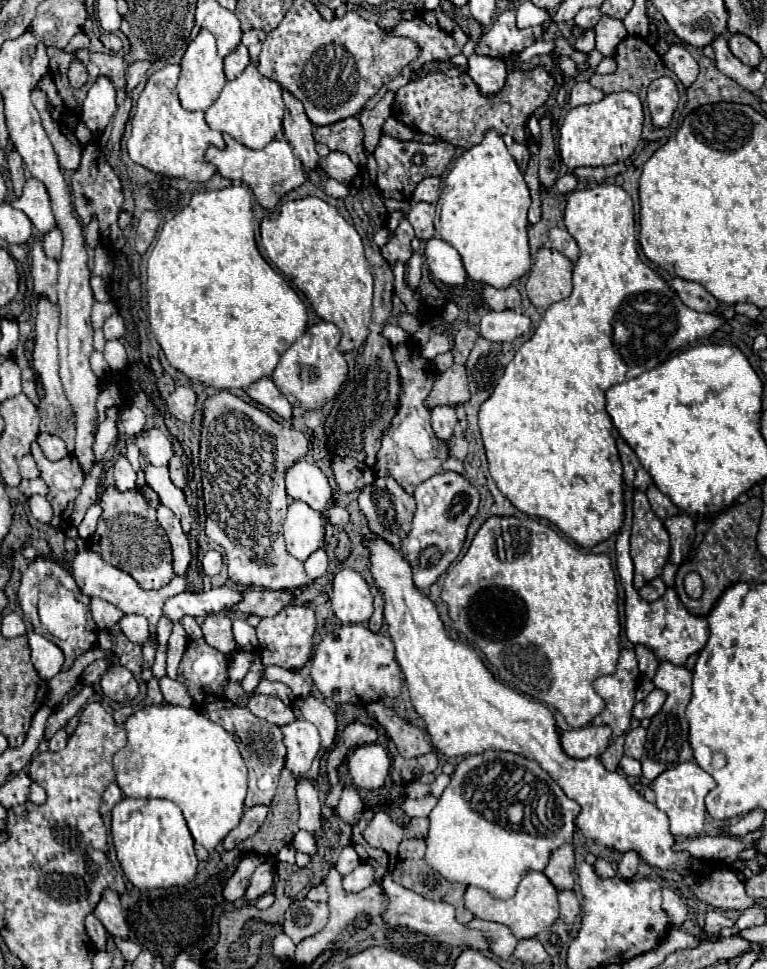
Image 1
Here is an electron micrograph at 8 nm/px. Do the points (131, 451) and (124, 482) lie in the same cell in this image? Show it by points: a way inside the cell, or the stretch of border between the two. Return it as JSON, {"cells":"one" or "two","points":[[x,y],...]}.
{"cells":"two","points":[[123,453],[126,455],[126,458],[130,461],[132,468],[137,473]]}

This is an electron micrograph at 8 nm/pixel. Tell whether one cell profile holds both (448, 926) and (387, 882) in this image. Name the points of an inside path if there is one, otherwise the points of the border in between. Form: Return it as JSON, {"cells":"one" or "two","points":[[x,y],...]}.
{"cells":"one","points":[[408,903]]}

